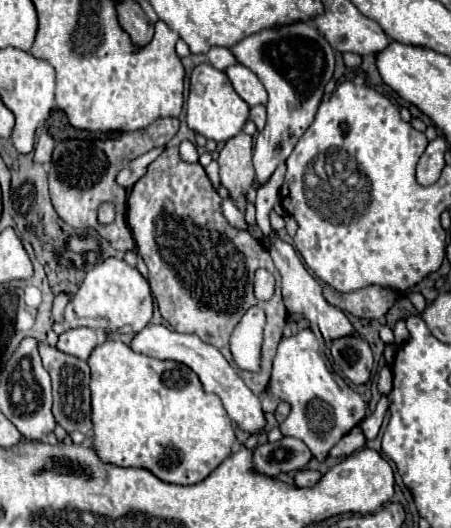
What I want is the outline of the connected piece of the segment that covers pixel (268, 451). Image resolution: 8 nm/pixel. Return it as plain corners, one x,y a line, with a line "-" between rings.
284,437
278,443
264,443
252,451
254,471
266,477
276,477
282,471
302,469
312,459
310,449
294,437

